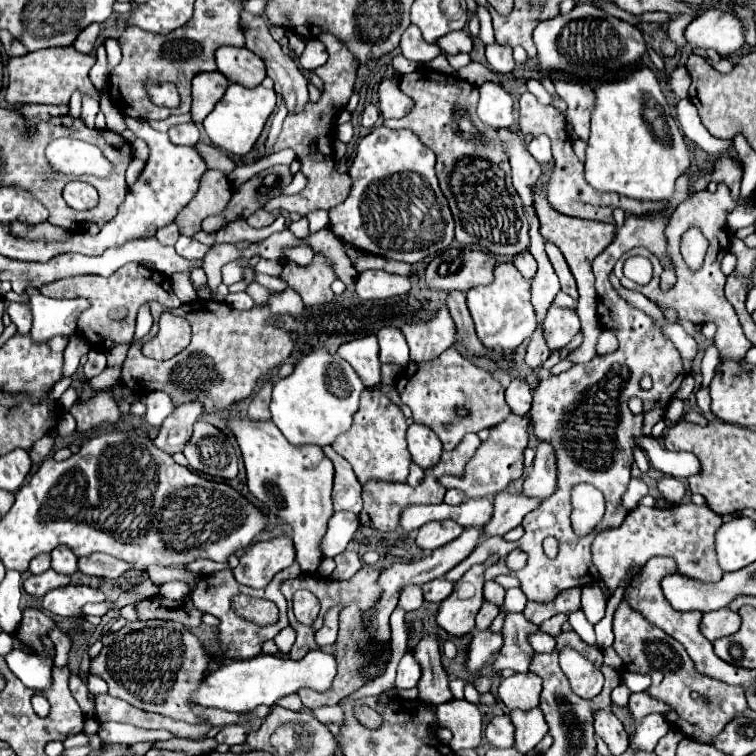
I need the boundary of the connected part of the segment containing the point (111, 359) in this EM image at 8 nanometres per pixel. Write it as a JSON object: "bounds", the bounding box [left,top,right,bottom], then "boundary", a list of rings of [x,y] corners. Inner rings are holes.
{"bounds":[108,345,128,367],"boundary":[[[118,345],[112,351],[108,351],[108,367],[122,367],[126,351],[128,351],[128,345]]]}

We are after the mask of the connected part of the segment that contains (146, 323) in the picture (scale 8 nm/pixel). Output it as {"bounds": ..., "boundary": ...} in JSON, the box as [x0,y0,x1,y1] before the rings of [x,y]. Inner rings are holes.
{"bounds":[134,305,152,339],"boundary":[[[142,305],[140,311],[138,311],[138,321],[136,321],[134,339],[144,337],[146,333],[150,333],[150,329],[152,329],[152,315],[150,315],[150,309],[148,309],[146,305]]]}

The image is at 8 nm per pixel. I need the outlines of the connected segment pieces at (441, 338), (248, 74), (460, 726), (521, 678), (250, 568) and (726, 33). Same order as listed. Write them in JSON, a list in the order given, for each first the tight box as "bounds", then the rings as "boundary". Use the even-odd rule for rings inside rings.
[{"bounds":[402,307,454,363],"boundary":[[[446,307],[438,311],[438,315],[422,325],[404,325],[402,333],[410,347],[410,359],[414,363],[426,363],[438,357],[438,353],[446,351],[454,345],[454,321]]]},{"bounds":[216,47,266,87],"boundary":[[[220,47],[216,51],[216,65],[228,81],[244,87],[256,87],[266,77],[264,61],[246,47]]]},{"bounds":[436,699,480,751],"boundary":[[[452,699],[450,703],[442,703],[442,705],[436,705],[436,721],[438,725],[442,727],[448,727],[454,735],[454,745],[450,745],[454,751],[460,751],[460,749],[474,749],[480,745],[480,709],[472,703],[468,703],[466,699],[458,701],[458,699]]]},{"bounds":[498,673,542,709],"boundary":[[[514,673],[498,687],[500,701],[508,709],[532,709],[540,703],[542,679],[536,673]]]},{"bounds":[234,537,296,589],"boundary":[[[276,537],[270,541],[256,543],[250,551],[246,549],[240,557],[240,565],[234,569],[234,579],[252,589],[262,589],[270,579],[290,567],[296,559],[296,551],[290,537]]]},{"bounds":[684,9,744,57],"boundary":[[[710,9],[698,15],[686,29],[684,39],[688,45],[698,49],[714,49],[726,57],[744,45],[742,23],[736,15]]]}]

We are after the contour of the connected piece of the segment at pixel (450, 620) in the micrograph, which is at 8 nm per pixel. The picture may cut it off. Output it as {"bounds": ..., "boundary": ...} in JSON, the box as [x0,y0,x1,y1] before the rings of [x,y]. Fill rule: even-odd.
{"bounds":[436,563,486,637],"boundary":[[[486,563],[470,567],[468,573],[454,583],[454,591],[440,603],[436,621],[450,635],[460,637],[474,631],[474,617],[484,601],[482,587],[486,567]]]}

